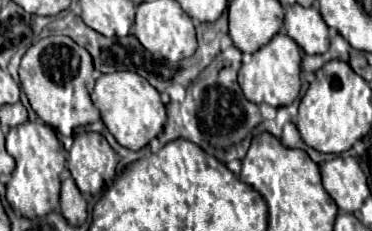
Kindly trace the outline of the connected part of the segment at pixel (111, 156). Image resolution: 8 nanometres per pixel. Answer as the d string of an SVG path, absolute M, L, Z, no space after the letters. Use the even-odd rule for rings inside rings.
M83 132L76 135L67 161L81 193L97 195L113 183L116 176L117 153L101 133Z

